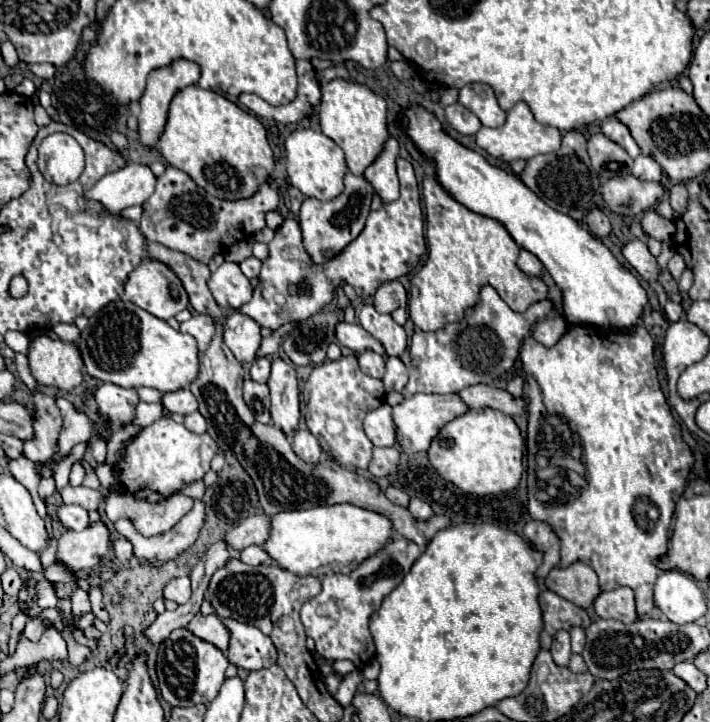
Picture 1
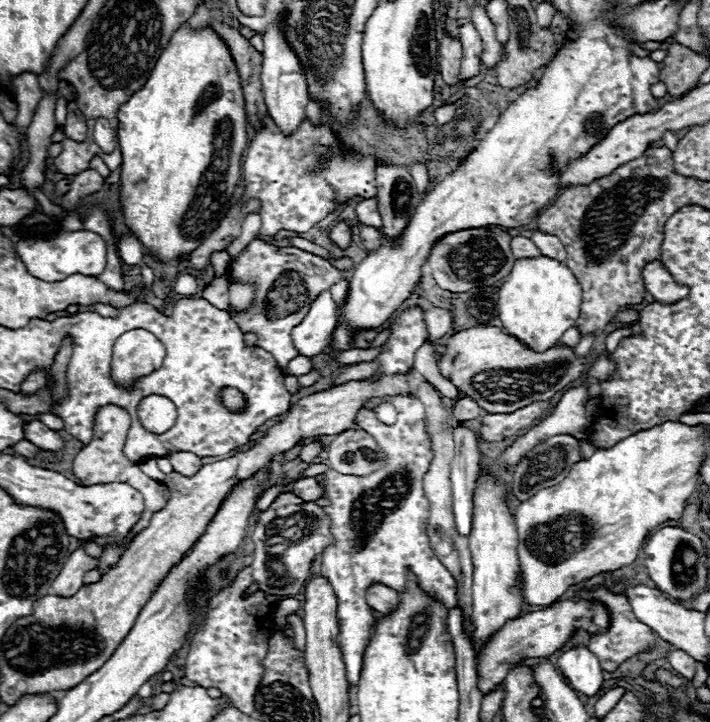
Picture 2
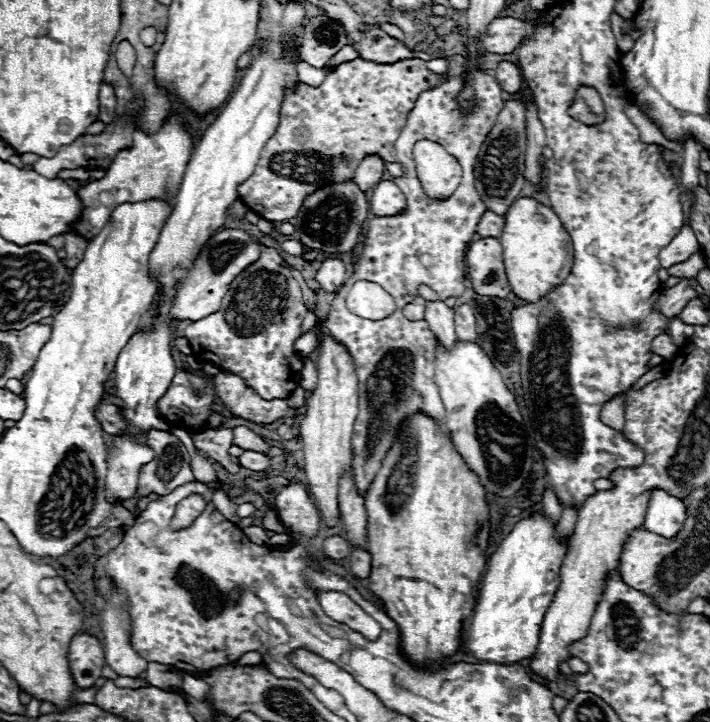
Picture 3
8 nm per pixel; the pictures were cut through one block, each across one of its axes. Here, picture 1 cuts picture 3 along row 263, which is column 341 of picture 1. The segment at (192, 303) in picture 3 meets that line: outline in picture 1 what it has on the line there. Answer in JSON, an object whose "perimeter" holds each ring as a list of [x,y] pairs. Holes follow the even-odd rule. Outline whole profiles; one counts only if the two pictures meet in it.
{"perimeter":[[[348,172],[344,176],[344,192],[334,200],[322,202],[316,198],[306,198],[300,208],[300,228],[302,228],[302,244],[314,264],[326,264],[328,260],[340,256],[340,252],[356,240],[356,236],[364,230],[366,218],[370,214],[372,202],[372,188],[362,176],[354,176]]]}

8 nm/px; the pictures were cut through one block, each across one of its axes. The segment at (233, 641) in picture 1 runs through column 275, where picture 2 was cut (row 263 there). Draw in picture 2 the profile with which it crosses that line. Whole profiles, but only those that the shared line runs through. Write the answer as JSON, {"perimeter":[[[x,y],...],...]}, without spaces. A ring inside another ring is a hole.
{"perimeter":[[[652,260],[642,268],[642,280],[646,292],[650,292],[656,302],[674,302],[688,294],[686,286],[680,286],[672,280],[670,272],[662,266],[662,260]]]}

